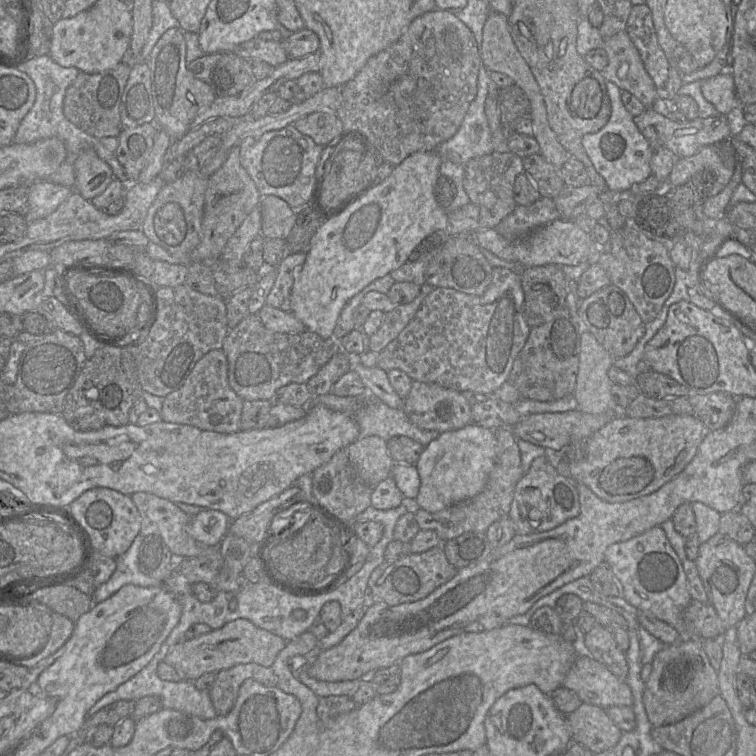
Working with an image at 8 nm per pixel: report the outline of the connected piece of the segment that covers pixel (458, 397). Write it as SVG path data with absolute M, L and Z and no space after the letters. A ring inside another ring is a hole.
M413 381L408 396L403 400L403 410L419 428L439 433L458 430L472 423L469 401L460 392L433 383Z

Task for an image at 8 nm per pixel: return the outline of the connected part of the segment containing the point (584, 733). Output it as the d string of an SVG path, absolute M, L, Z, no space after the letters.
M582 703L566 719L570 726L572 743L578 743L593 754L602 753L617 745L622 731L607 715L606 709Z

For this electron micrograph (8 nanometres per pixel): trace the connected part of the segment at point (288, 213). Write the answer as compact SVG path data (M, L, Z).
M261 196L259 204L262 213L264 238L286 239L296 221L296 214L286 201L278 196Z

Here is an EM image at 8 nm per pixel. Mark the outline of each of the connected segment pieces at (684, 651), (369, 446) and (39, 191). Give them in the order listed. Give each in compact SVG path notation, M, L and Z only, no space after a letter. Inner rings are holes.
M680 640L677 644L666 645L654 657L651 665L652 672L643 692L643 704L649 722L654 728L675 724L694 712L708 705L711 700L720 695L717 672L713 669L710 661L702 648L701 640Z
M379 436L357 439L347 449L353 472L368 487L375 488L392 474L395 462L388 452L387 442Z
M36 181L29 185L28 224L53 213L73 192L74 188L49 181Z

